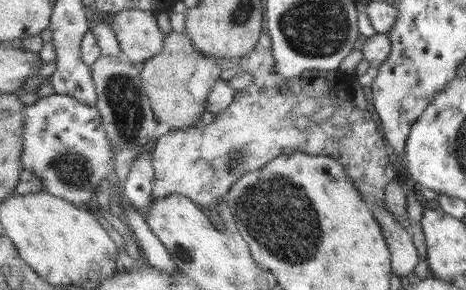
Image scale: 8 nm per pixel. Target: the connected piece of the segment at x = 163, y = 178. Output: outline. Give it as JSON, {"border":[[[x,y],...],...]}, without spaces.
{"border":[[[266,30],[260,38],[259,44],[249,54],[240,58],[240,65],[245,72],[252,74],[254,83],[247,89],[238,92],[238,98],[223,112],[216,114],[216,118],[205,126],[183,130],[170,130],[157,140],[153,152],[153,167],[155,180],[153,196],[155,199],[169,195],[188,196],[191,200],[206,210],[214,210],[231,187],[249,172],[263,169],[267,162],[284,153],[307,152],[317,155],[330,156],[340,162],[345,174],[353,179],[356,187],[364,197],[364,201],[373,206],[385,206],[386,186],[393,181],[395,172],[385,136],[381,136],[377,122],[371,120],[373,114],[365,109],[357,108],[354,94],[354,77],[346,72],[324,71],[317,77],[304,75],[297,78],[285,78],[276,69],[276,56],[273,54],[272,37]]]}

